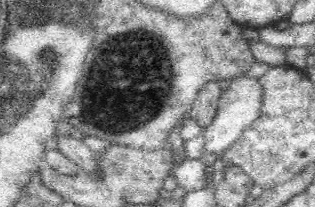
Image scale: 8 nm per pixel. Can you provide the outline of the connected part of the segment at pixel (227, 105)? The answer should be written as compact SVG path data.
M245 74L236 76L222 91L214 115L214 120L203 130L205 138L204 154L215 154L222 158L228 146L242 136L242 132L258 118L260 104L262 104L262 85L257 78L247 78Z

